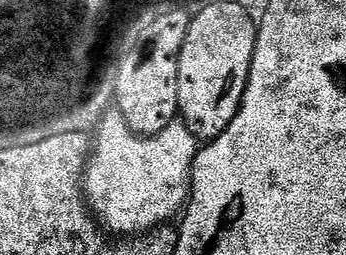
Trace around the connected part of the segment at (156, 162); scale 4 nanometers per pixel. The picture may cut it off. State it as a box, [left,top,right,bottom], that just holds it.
[83,111,199,239]

